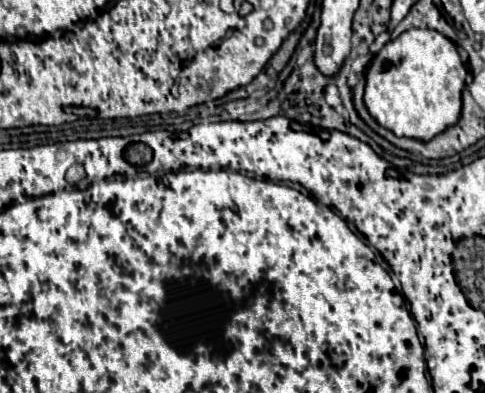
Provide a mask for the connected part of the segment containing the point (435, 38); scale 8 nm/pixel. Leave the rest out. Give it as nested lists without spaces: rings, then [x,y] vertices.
[[[420,28],[406,30],[372,58],[366,70],[364,104],[396,136],[430,140],[458,122],[466,74],[458,48],[444,34]]]

